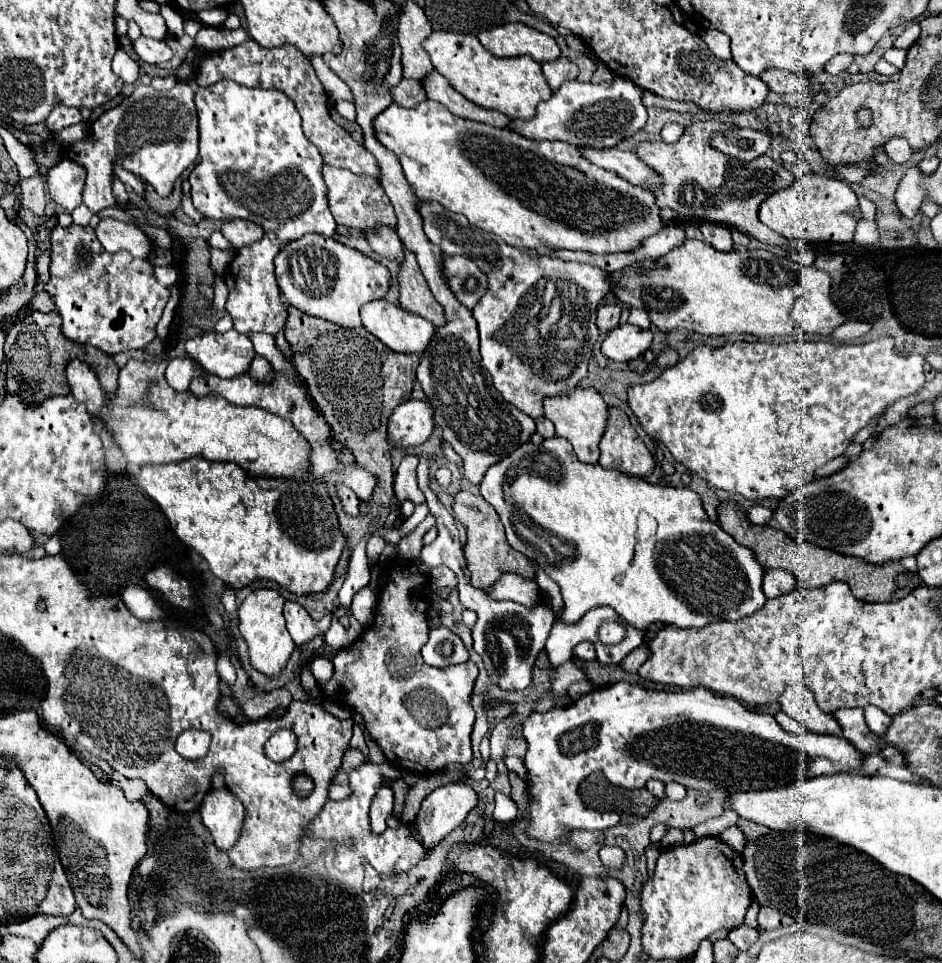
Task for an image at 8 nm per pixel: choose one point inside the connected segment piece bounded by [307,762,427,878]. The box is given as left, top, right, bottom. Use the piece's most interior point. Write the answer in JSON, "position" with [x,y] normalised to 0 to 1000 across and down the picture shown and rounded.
{"position":[367,855]}

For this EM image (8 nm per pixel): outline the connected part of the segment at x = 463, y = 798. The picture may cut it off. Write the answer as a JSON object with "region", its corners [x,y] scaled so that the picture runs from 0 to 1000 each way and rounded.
{"region":[[[477,812],[464,820],[460,820],[447,835],[447,841],[443,845],[443,856],[445,856],[445,866],[449,868],[449,874],[451,874],[451,881],[462,881],[481,860],[485,860],[494,849],[496,845],[506,837],[508,829],[506,829],[506,822],[494,814],[494,812]]]}

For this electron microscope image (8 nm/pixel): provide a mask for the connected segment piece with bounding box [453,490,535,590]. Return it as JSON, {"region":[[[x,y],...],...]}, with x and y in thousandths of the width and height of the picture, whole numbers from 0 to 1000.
{"region":[[[487,509],[481,513],[481,534],[483,534],[485,542],[489,542],[496,550],[496,565],[492,571],[494,571],[496,590],[500,594],[502,609],[506,609],[508,613],[515,613],[515,611],[523,609],[528,604],[528,600],[532,600],[532,596],[536,596],[536,594],[545,594],[553,600],[568,602],[568,590],[564,588],[562,579],[557,579],[557,575],[553,575],[553,573],[547,573],[536,563],[536,550],[532,546],[528,532],[523,530],[523,525],[519,525],[519,521],[515,521],[506,513]]]}

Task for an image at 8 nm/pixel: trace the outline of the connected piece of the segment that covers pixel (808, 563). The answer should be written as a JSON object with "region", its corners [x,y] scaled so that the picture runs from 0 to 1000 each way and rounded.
{"region":[[[768,521],[763,525],[763,546],[774,552],[787,567],[793,567],[795,571],[799,571],[804,584],[816,592],[816,590],[829,590],[840,594],[846,600],[846,609],[850,613],[861,613],[865,609],[876,609],[880,604],[893,602],[897,606],[901,606],[906,619],[910,619],[910,623],[923,623],[923,625],[948,625],[948,623],[956,623],[963,617],[967,617],[976,606],[976,598],[971,594],[963,594],[954,584],[944,584],[942,588],[927,588],[914,579],[906,579],[906,577],[895,577],[889,575],[884,571],[876,571],[876,569],[867,569],[863,565],[846,565],[842,563],[833,552],[823,550],[818,546],[799,546],[793,536],[791,530],[780,525],[780,521]]]}

